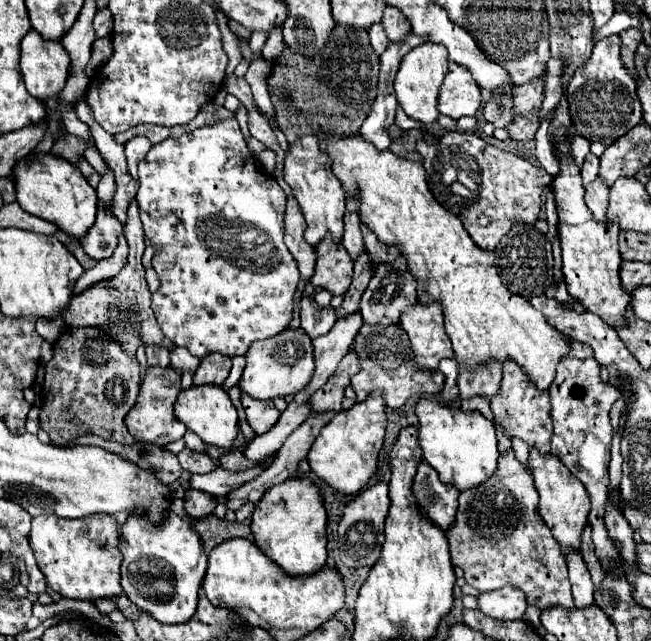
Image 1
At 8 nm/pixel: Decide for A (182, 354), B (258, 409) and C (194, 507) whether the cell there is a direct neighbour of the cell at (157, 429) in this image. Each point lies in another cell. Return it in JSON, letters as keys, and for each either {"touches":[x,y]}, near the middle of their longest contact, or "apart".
{"A":{"touches":[175,369]},"B":"apart","C":"apart"}

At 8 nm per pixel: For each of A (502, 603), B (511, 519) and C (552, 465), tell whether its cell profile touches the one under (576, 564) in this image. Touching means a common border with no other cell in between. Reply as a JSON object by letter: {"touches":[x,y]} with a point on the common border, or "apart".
{"A":"apart","B":{"touches":[570,582]},"C":{"touches":[573,553]}}

